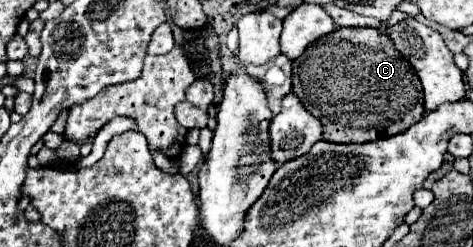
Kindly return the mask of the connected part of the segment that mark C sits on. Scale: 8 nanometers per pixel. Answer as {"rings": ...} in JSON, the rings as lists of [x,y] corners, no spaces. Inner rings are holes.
{"rings":[[[338,27],[320,37],[294,61],[292,79],[302,105],[322,121],[326,141],[366,143],[398,135],[424,115],[418,75],[378,29]]]}

